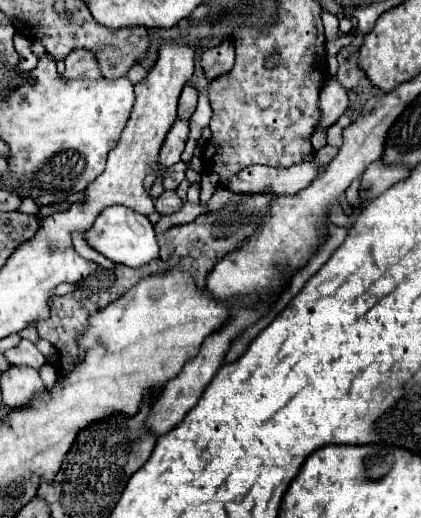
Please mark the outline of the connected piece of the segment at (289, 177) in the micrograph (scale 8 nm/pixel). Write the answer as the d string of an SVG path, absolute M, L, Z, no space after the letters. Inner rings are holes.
M325 145L323 149L315 151L315 157L311 161L291 165L287 169L277 167L265 167L265 165L253 165L245 171L241 171L233 181L229 181L227 189L237 193L267 193L267 195L281 195L281 193L297 193L309 185L319 169L331 161L331 157L337 155L337 147Z

